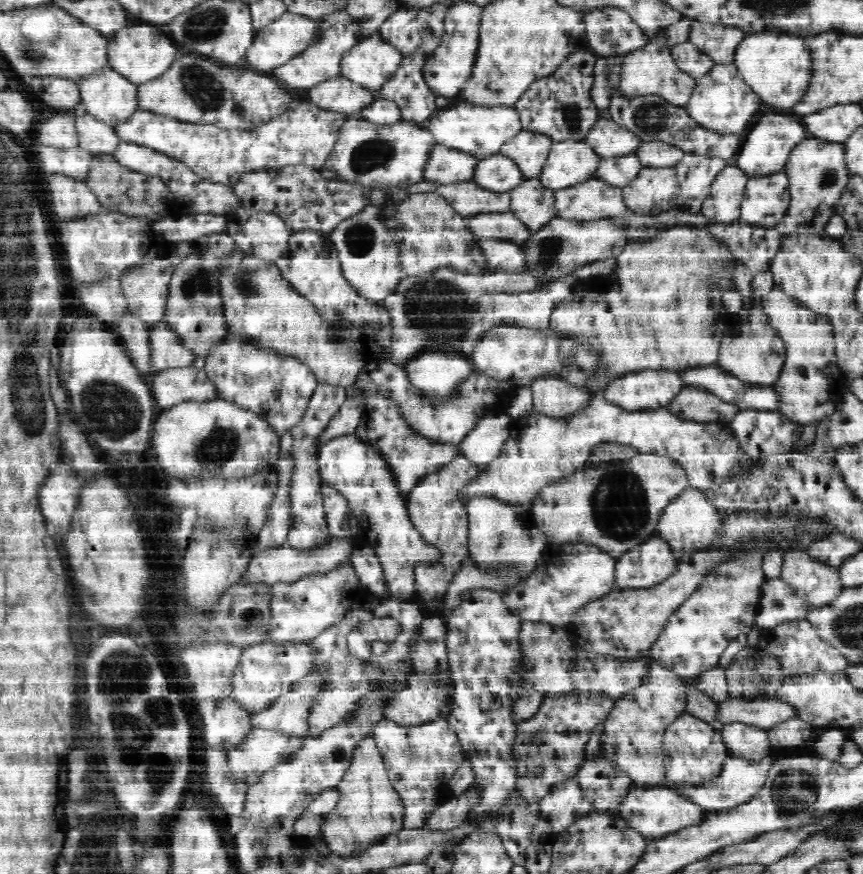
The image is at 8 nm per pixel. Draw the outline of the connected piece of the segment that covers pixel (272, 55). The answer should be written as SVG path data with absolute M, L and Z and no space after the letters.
M286 11L280 18L274 19L274 22L260 27L255 32L254 42L248 48L245 57L245 64L252 69L271 72L279 66L285 65L292 58L296 58L310 46L319 33L317 28L318 21L299 14L292 14Z

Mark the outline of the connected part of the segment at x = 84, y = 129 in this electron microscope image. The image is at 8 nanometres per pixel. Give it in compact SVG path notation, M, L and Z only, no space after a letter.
M86 113L75 120L79 138L79 146L94 157L96 154L113 154L115 147L121 142L114 127L102 123L102 120L94 118Z

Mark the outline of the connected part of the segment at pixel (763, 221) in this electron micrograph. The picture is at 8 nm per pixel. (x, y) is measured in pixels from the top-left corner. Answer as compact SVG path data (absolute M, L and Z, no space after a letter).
M784 171L749 178L739 220L758 227L772 228L786 214L790 200L789 178Z

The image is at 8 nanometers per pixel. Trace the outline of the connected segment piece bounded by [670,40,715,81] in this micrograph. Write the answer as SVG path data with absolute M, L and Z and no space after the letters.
M682 42L670 48L671 55L680 70L692 75L698 81L707 71L715 65L715 62L707 55L700 52L691 42Z

